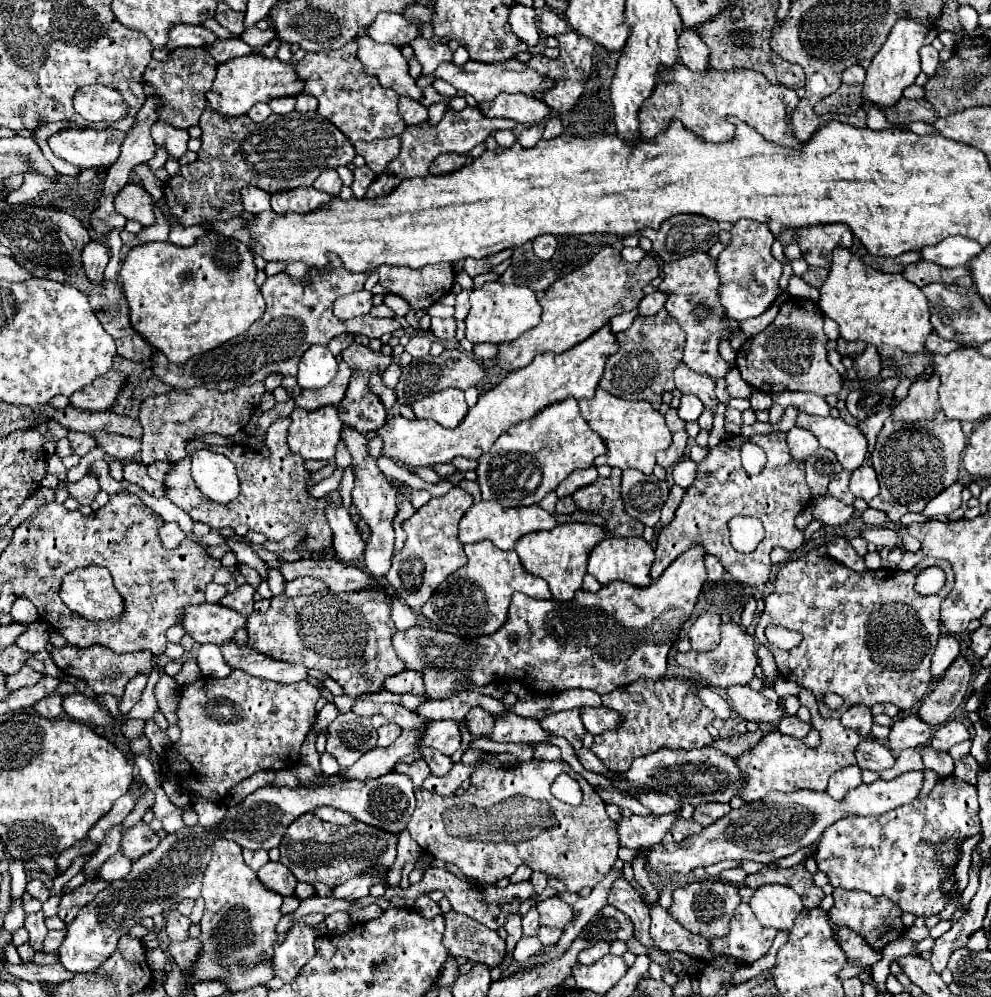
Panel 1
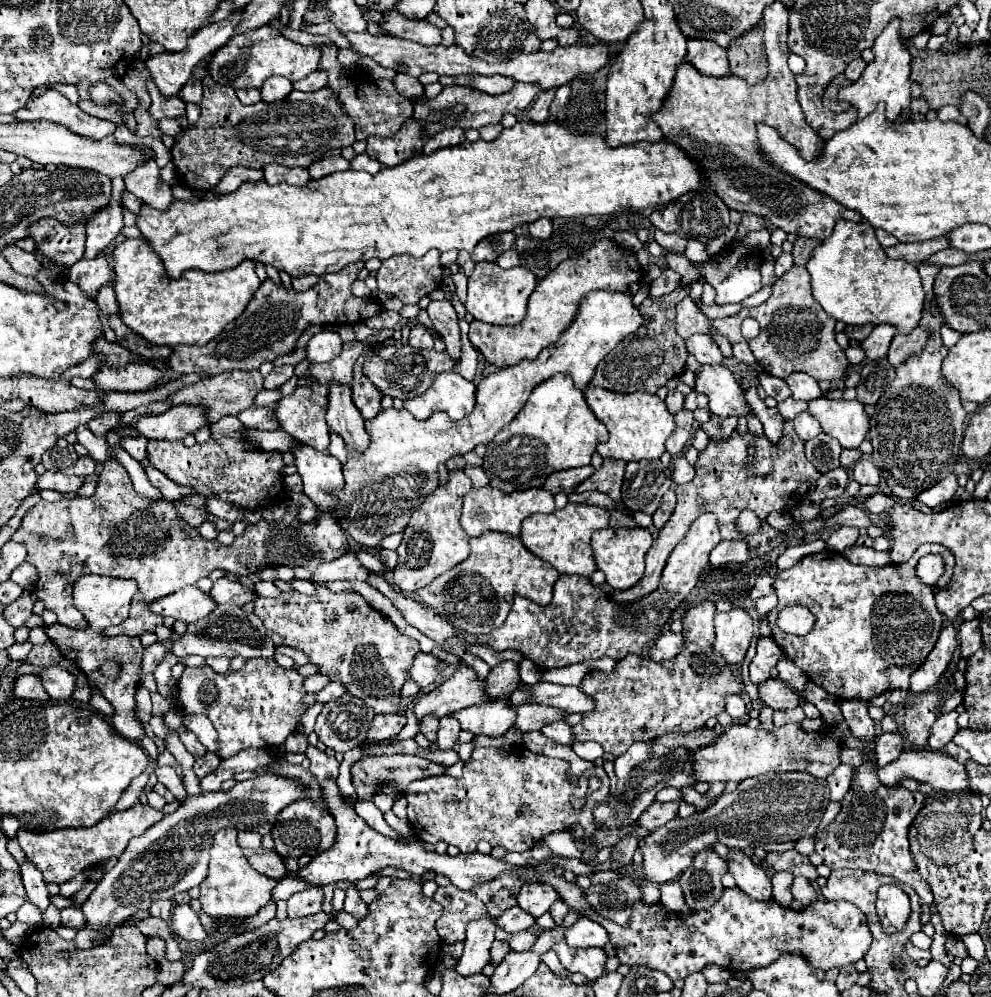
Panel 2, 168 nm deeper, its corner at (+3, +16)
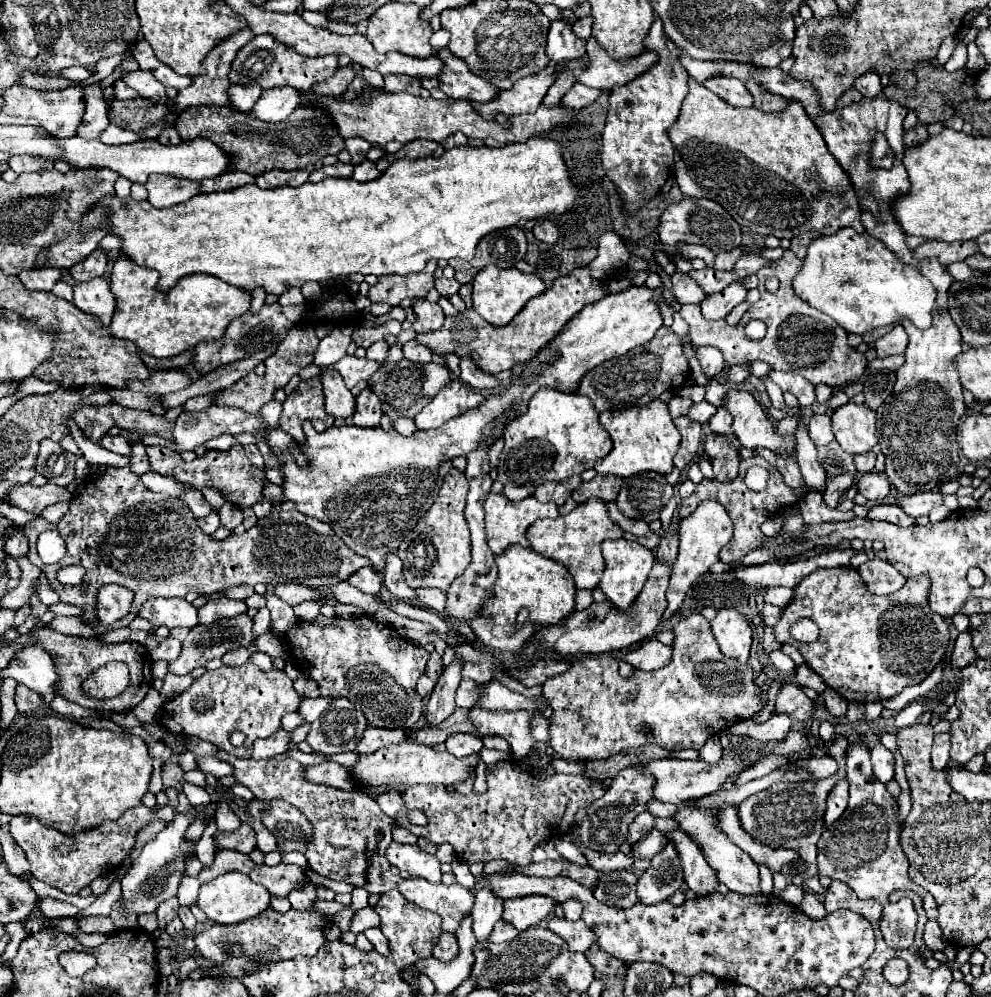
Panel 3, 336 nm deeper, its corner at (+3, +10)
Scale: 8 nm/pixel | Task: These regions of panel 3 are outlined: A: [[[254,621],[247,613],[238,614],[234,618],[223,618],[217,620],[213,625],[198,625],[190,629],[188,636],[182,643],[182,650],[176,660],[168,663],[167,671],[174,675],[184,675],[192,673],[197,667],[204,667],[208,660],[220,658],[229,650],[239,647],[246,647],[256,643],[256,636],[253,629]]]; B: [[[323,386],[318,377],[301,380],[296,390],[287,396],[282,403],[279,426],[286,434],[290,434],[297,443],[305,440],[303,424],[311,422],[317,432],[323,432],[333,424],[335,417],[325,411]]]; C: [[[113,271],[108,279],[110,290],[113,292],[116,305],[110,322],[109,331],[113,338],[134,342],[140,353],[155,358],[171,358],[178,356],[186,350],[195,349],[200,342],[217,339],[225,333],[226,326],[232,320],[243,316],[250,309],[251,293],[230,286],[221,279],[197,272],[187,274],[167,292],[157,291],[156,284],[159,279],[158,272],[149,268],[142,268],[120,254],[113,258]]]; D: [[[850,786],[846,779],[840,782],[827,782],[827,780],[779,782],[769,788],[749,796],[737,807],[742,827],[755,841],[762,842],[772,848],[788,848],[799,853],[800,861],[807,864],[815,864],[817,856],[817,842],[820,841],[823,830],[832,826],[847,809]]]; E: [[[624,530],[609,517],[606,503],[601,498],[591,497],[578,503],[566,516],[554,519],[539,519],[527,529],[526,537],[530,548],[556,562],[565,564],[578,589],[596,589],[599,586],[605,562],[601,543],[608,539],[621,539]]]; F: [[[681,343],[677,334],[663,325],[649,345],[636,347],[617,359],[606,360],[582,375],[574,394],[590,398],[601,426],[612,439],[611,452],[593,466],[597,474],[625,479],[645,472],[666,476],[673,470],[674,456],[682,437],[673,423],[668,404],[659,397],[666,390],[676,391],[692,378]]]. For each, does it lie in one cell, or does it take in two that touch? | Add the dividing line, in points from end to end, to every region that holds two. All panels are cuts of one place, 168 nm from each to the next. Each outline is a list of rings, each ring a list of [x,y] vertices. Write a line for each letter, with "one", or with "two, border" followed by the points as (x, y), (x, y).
A: one
B: one
C: one
D: two, border (838, 783), (832, 787), (826, 796), (824, 812), (821, 818), (825, 827)
E: one
F: two, border (658, 398), (656, 397), (642, 405), (611, 411), (607, 410), (598, 415)

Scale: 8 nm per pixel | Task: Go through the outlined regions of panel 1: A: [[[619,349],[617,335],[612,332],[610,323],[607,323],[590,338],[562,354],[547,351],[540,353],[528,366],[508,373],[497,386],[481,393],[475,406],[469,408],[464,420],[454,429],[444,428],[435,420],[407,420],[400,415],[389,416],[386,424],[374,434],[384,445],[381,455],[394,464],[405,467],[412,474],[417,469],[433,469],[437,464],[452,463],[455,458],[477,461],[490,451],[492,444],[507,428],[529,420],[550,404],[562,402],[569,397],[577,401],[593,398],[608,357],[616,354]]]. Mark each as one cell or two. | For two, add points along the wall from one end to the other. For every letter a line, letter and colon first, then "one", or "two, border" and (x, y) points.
A: one

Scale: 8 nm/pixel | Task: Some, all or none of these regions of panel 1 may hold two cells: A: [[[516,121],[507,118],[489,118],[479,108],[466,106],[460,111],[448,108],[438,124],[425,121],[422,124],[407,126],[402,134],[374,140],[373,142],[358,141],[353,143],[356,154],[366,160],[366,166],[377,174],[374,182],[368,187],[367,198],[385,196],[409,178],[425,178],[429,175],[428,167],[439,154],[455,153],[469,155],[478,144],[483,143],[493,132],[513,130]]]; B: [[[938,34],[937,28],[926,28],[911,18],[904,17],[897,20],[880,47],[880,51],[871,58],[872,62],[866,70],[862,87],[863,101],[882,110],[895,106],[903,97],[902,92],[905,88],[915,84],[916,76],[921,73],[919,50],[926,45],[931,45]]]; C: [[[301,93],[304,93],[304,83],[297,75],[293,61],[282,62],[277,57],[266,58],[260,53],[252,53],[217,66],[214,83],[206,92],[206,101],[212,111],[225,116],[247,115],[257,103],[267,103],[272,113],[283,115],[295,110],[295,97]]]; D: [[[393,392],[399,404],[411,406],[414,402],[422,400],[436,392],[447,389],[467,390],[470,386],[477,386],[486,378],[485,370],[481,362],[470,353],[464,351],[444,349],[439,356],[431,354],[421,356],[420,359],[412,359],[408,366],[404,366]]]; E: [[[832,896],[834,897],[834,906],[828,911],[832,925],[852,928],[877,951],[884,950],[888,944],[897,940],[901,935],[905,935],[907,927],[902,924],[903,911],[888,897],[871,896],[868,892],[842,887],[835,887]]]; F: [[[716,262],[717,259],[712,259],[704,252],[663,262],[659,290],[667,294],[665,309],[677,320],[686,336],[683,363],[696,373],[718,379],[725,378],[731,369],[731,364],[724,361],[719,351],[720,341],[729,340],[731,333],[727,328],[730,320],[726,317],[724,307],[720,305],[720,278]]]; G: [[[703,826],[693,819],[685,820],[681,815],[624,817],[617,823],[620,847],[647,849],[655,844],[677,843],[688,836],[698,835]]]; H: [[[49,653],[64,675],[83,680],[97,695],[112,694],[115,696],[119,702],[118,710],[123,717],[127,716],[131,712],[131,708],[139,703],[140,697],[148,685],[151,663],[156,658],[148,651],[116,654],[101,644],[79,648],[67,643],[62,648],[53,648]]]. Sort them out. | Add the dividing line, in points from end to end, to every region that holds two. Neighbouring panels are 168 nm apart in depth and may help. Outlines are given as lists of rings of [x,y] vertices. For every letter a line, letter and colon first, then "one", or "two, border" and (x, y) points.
A: two, border (399, 135), (400, 148), (398, 154), (387, 164), (383, 172), (377, 175)
B: one
C: two, border (294, 97), (292, 95), (283, 95), (266, 102)
D: one
E: one
F: one
G: two, border (679, 815), (671, 825), (671, 828), (662, 837), (662, 842)
H: two, border (148, 674), (137, 673), (125, 685), (119, 703)

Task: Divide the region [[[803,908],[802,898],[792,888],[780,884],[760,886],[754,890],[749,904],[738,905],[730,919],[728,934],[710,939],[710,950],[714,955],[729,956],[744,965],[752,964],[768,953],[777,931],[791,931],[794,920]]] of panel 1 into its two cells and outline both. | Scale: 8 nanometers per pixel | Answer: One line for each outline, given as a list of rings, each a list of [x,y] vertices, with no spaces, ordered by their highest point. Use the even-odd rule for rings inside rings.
[[[780,884],[756,888],[749,905],[756,919],[764,926],[788,932],[805,908],[802,898],[792,888]]]
[[[741,903],[734,911],[734,916],[729,922],[729,932],[725,936],[710,939],[709,945],[712,953],[717,956],[729,956],[741,964],[752,964],[762,958],[770,950],[777,930],[764,926],[756,915],[752,913],[748,903]]]

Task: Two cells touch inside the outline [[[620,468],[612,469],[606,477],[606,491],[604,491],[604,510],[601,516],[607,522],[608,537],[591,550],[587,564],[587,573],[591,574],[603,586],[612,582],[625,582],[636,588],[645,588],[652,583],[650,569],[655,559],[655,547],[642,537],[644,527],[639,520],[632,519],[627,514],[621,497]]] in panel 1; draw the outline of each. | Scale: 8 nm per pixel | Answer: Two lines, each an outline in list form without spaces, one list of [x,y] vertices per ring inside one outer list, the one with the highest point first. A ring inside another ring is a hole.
[[[620,468],[612,469],[611,474],[606,477],[606,491],[604,491],[604,510],[601,516],[607,522],[608,536],[627,538],[642,537],[644,527],[639,520],[632,519],[627,514],[621,497]]]
[[[611,537],[591,550],[587,564],[587,573],[591,574],[603,586],[612,582],[625,582],[636,588],[645,588],[652,583],[650,569],[655,559],[655,547],[644,540],[643,537]]]

